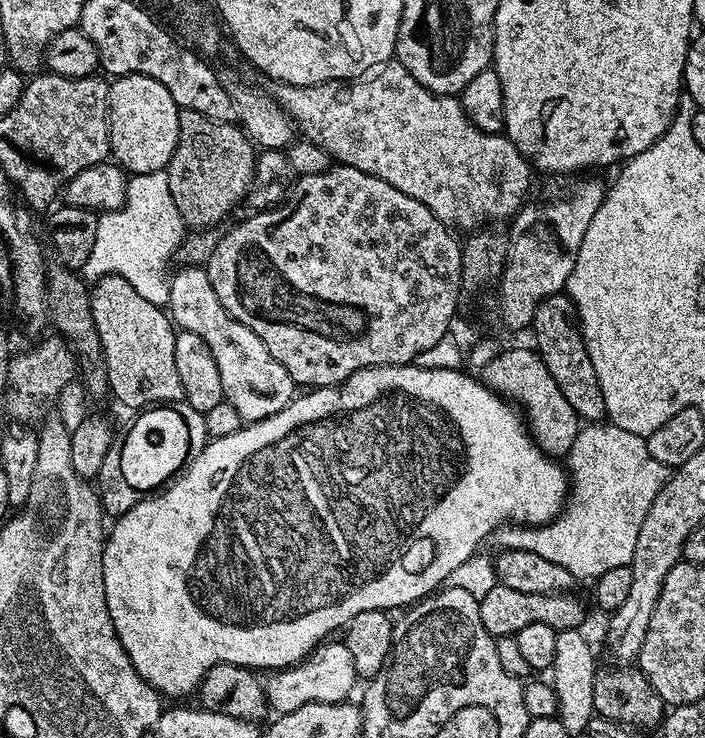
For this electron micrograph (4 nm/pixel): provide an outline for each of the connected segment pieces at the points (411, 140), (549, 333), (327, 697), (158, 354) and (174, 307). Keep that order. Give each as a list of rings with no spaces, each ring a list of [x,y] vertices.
[[[389,62],[351,82],[314,86],[273,83],[271,87],[271,96],[280,103],[303,139],[316,143],[336,164],[354,166],[390,182],[390,186],[402,190],[402,194],[410,194],[410,198],[425,204],[449,229],[475,230],[496,222],[492,220],[507,221],[526,203],[524,195],[532,184],[534,172],[507,135],[478,130],[478,126],[466,118],[456,96],[431,92],[399,62]]]
[[[567,294],[547,296],[538,306],[530,325],[530,332],[536,335],[534,348],[557,382],[562,397],[570,402],[581,421],[600,422],[605,419],[602,386],[598,386],[598,374],[594,374],[590,354],[584,345],[584,335],[580,332],[572,311],[572,299]]]
[[[324,642],[319,646],[312,649],[311,652],[308,653],[307,656],[304,657],[303,660],[300,661],[299,664],[293,664],[291,666],[285,667],[283,670],[277,671],[280,672],[277,676],[272,676],[269,680],[266,680],[266,700],[270,705],[271,711],[276,714],[283,714],[285,712],[293,712],[294,710],[298,710],[302,706],[306,706],[307,704],[343,704],[345,701],[349,699],[348,696],[352,691],[355,690],[356,684],[358,685],[358,677],[356,675],[356,671],[354,670],[354,658],[350,656],[350,650],[343,642],[336,642],[336,644],[328,644],[332,642]]]
[[[101,276],[95,284],[90,292],[92,317],[108,368],[111,395],[128,408],[183,401],[182,378],[178,378],[178,365],[174,362],[177,329],[169,313],[161,305],[148,302],[121,276]]]
[[[184,266],[181,272],[171,277],[168,289],[167,307],[170,309],[171,319],[177,329],[198,334],[210,346],[210,354],[214,354],[214,362],[218,362],[218,374],[222,374],[222,390],[224,399],[228,400],[245,422],[253,420],[265,420],[267,416],[278,414],[297,395],[298,386],[286,374],[286,366],[266,350],[262,338],[250,330],[242,322],[238,322],[218,302],[218,294],[214,294],[214,286],[210,286],[210,278],[207,271],[200,266]]]

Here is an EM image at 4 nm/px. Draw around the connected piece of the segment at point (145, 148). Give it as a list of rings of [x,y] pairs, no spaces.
[[[142,74],[115,77],[108,89],[110,152],[115,162],[132,176],[165,171],[178,146],[180,110],[162,82]]]

